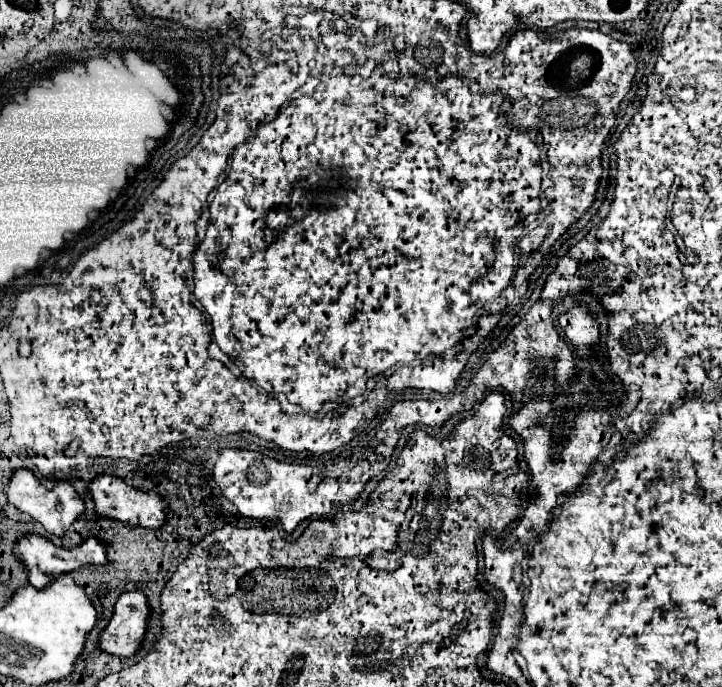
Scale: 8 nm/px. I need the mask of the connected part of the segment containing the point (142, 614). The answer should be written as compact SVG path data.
M138 591L122 593L114 605L108 625L98 637L102 651L120 659L130 657L138 651L142 637L148 627L148 605L146 595Z

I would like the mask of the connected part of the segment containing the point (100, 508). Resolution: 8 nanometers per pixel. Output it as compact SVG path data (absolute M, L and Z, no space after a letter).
M98 475L96 479L88 483L88 491L94 501L94 509L98 517L106 517L106 519L114 519L114 521L130 523L130 525L142 525L150 529L158 529L166 521L168 503L162 497L158 497L156 493L144 493L140 489L134 489L126 485L120 477Z

